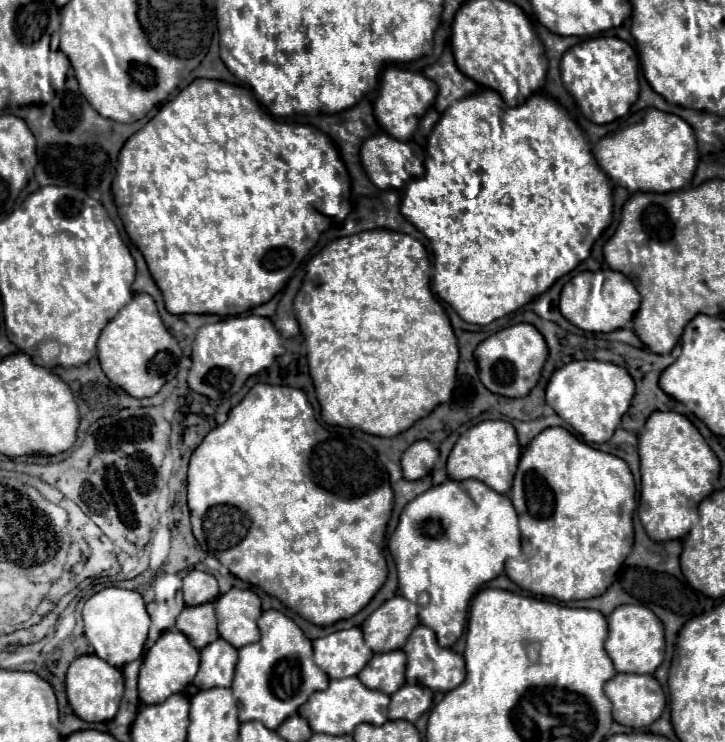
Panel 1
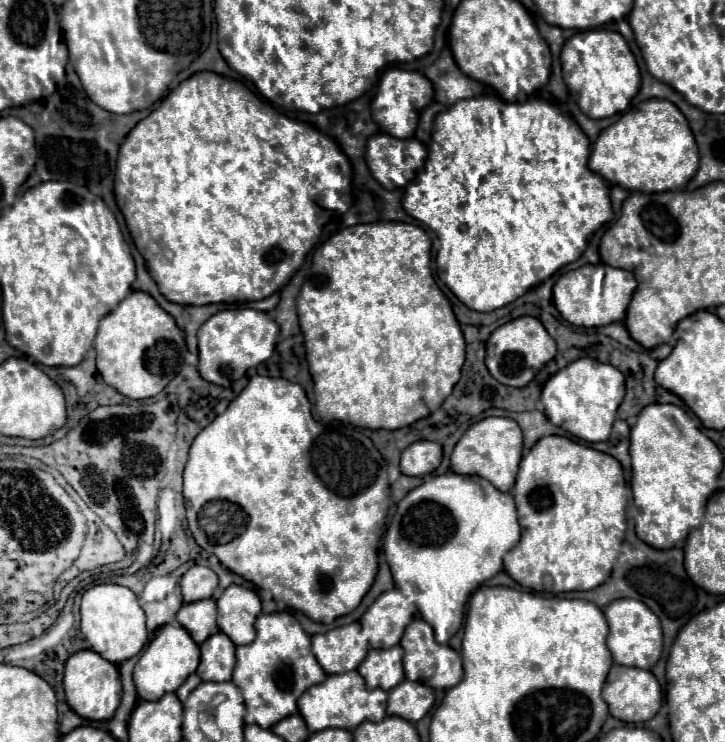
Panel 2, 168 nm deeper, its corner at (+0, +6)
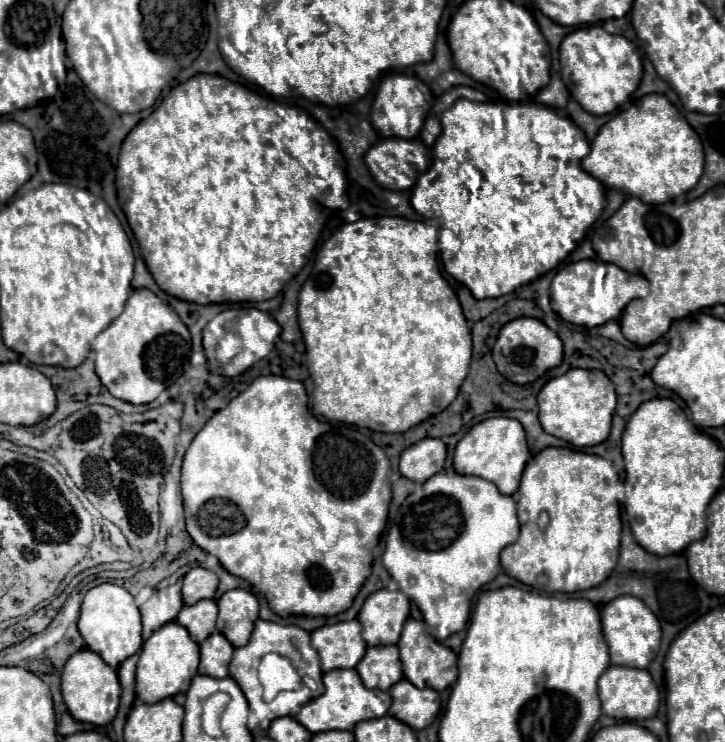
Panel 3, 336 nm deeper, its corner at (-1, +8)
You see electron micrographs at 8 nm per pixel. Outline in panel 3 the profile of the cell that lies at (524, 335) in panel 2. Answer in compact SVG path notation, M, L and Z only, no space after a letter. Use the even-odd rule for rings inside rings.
M520 317L506 323L500 329L500 335L492 347L492 357L496 361L498 371L506 379L518 385L526 385L526 383L536 381L548 369L554 369L562 363L562 341L542 321L532 319L532 317Z

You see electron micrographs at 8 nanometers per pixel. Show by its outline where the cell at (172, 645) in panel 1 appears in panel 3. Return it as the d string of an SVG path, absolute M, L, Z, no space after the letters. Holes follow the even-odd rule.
M166 623L144 641L138 667L136 667L136 697L142 703L158 703L176 693L186 693L192 677L198 669L198 643L194 643L188 631L180 623Z

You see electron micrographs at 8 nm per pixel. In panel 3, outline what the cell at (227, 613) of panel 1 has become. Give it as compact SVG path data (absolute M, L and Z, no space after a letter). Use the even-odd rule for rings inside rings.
M244 589L226 591L218 599L218 631L234 645L242 647L250 639L254 621L258 619L258 599Z

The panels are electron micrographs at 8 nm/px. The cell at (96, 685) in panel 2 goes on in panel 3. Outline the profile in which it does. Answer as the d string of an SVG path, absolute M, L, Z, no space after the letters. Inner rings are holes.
M80 649L74 653L62 669L62 697L70 715L80 723L108 725L118 709L120 701L120 683L116 671L104 663L100 655L94 655L90 649Z

